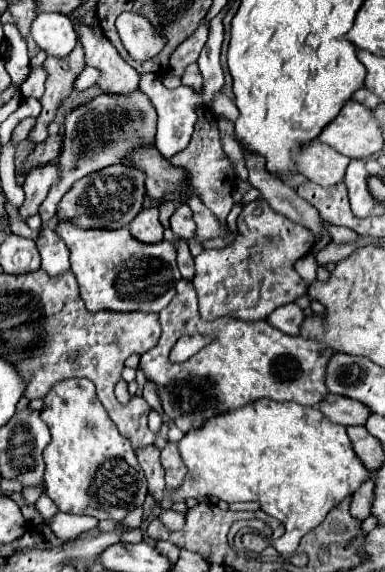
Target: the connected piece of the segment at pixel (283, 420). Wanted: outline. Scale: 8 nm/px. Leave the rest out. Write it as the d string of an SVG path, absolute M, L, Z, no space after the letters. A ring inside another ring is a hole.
M257 399L249 405L243 405L241 409L219 413L207 419L199 429L187 431L177 447L187 467L187 475L179 489L167 491L169 499L173 503L199 497L215 497L227 503L257 501L265 513L285 523L285 534L271 541L280 554L293 553L299 545L299 539L309 533L309 529L317 527L329 509L337 505L337 501L355 493L361 481L369 477L369 471L353 453L345 427L331 423L317 407L313 409L289 401Z

